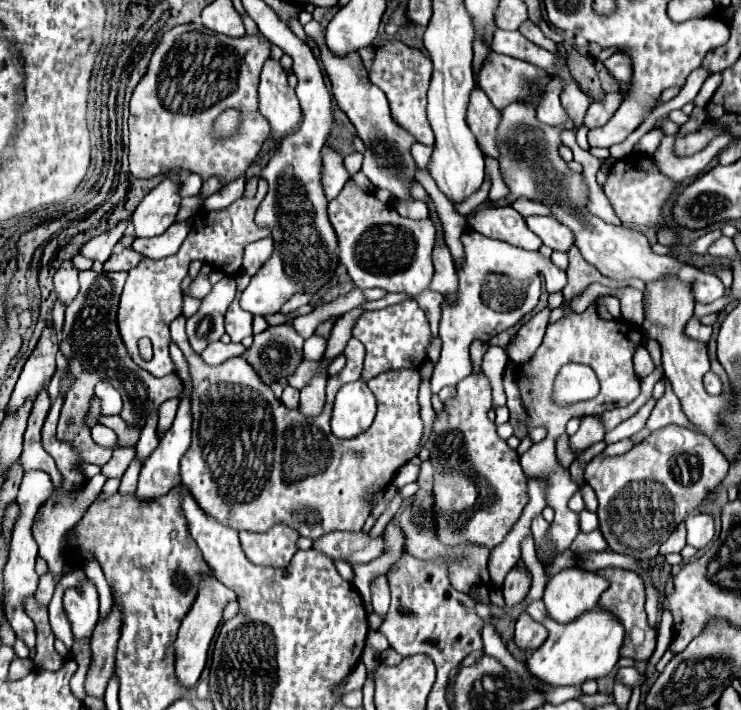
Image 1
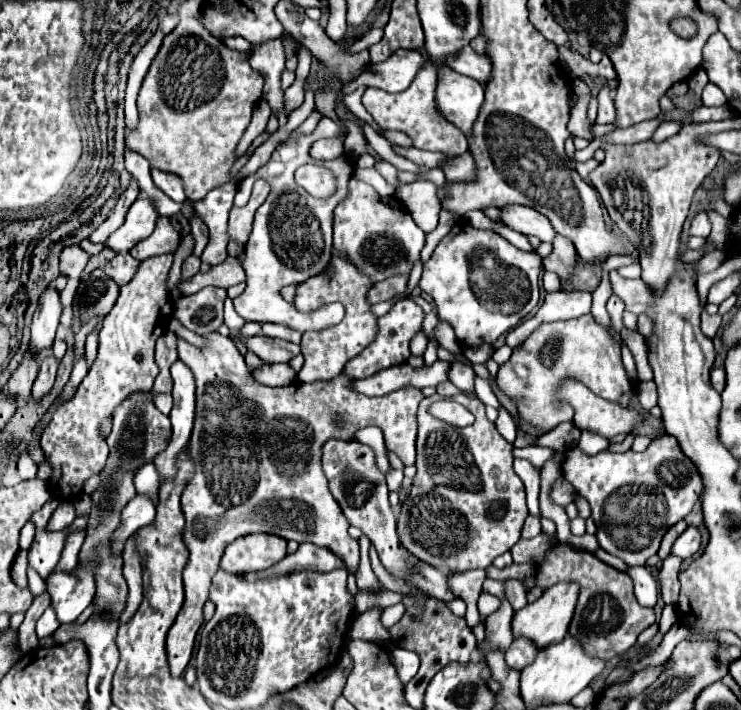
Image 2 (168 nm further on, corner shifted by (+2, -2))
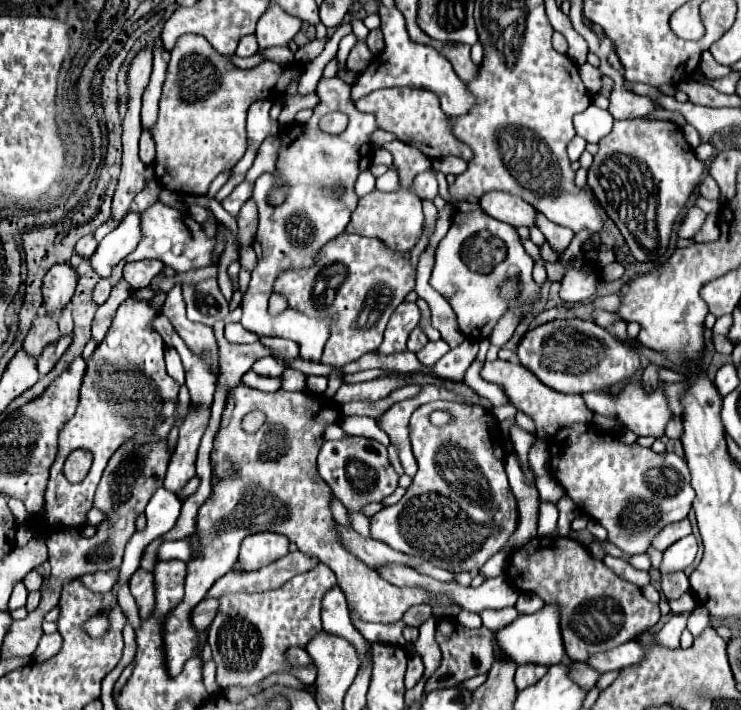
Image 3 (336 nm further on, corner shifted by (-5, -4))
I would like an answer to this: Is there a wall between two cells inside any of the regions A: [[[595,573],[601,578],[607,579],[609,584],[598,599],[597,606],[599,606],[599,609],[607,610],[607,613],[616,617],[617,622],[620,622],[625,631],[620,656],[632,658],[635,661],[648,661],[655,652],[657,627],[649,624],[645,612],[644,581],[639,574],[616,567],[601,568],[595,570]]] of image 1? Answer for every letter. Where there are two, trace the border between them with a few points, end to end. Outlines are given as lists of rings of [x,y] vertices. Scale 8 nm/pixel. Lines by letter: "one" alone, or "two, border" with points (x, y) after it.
A: one

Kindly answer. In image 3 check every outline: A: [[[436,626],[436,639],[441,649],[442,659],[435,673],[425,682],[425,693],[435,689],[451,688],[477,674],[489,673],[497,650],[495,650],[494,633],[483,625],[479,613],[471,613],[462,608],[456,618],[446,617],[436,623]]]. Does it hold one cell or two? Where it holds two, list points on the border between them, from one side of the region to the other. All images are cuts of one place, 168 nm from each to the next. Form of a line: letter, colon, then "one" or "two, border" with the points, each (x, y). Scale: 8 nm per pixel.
A: two, border (455, 619), (470, 629), (483, 625)

